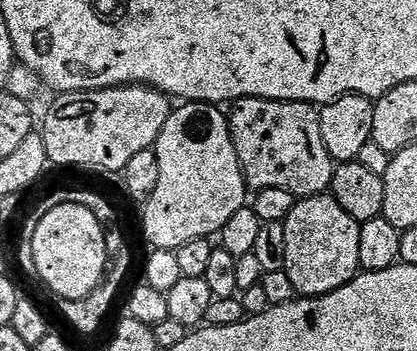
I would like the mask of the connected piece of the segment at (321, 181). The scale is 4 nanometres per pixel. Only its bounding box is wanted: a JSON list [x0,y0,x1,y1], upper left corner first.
[228,98,337,200]

